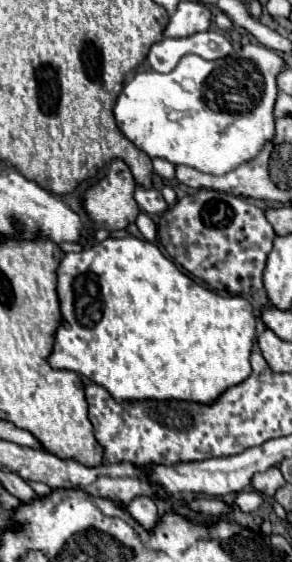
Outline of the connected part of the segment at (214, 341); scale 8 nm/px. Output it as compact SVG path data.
M135 236L107 238L103 242L93 244L91 250L63 254L63 258L59 262L59 268L57 268L57 294L59 294L59 304L61 304L59 308L61 308L63 322L55 330L53 350L51 350L49 358L47 358L47 362L53 368L61 368L61 370L65 368L65 370L73 370L73 372L77 372L81 376L87 376L89 380L93 380L93 382L101 384L103 388L107 388L107 392L117 402L155 398L155 400L193 400L193 402L211 404L223 390L243 382L251 374L249 354L251 354L253 340L255 340L255 316L253 316L251 304L243 296L221 296L221 294L193 282L185 272L181 272L175 266L173 260L165 258L163 252L155 244L151 244L147 240L139 240Z

